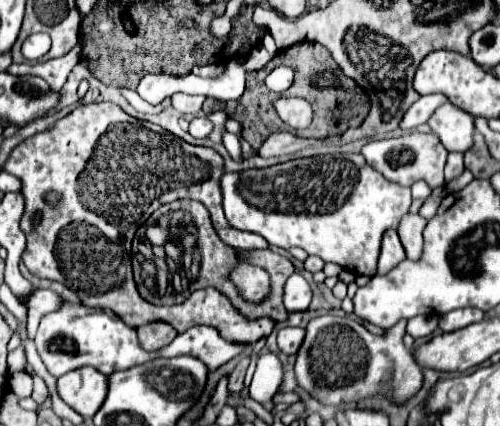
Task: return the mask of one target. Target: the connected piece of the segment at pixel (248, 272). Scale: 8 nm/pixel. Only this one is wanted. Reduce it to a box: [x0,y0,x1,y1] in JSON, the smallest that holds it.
[232,263,270,301]

